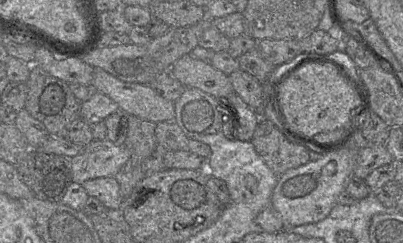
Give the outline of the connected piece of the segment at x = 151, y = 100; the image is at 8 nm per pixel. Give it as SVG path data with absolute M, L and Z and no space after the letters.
M94 68L92 86L94 90L103 93L113 100L118 105L119 110L126 114L131 114L154 123L174 121L174 102L164 98L152 85L125 82L101 68Z

